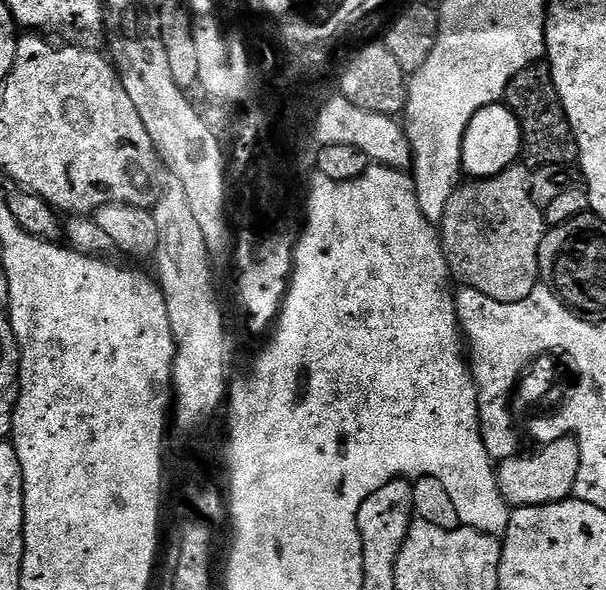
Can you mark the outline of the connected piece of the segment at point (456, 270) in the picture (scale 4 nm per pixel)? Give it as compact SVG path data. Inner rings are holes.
M516 162L495 177L464 183L451 196L439 223L439 237L450 275L459 282L458 285L493 294L495 298L521 298L525 290L535 288L535 283L525 282L521 274L529 274L529 262L533 262L533 230L541 234L549 227L542 207L537 206L530 196L532 183L532 169Z

